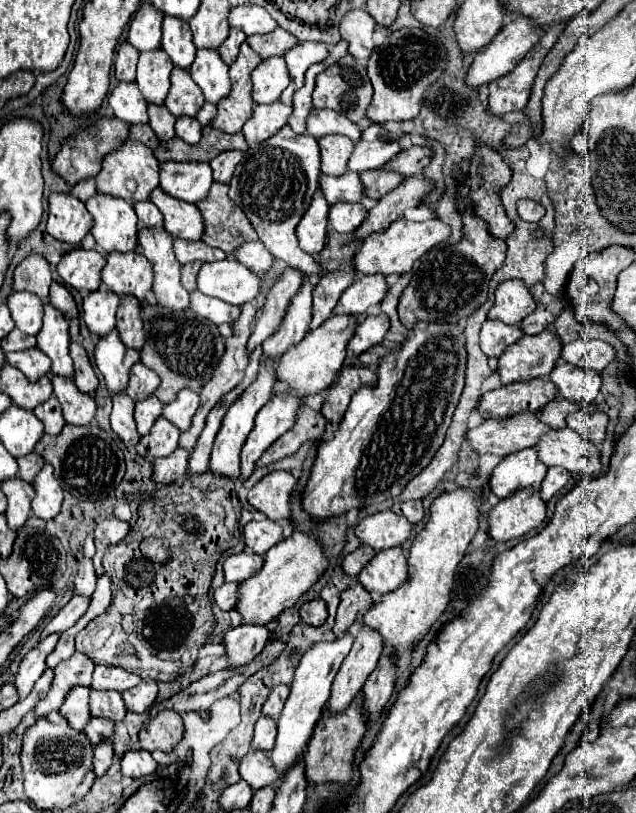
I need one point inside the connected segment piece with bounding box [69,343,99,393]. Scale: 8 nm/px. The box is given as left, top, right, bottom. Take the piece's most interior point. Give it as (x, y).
(85, 378)

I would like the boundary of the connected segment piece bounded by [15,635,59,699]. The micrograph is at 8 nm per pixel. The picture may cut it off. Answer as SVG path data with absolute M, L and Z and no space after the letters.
M53 635L53 637L47 637L45 641L39 641L39 645L35 649L31 649L25 655L25 659L21 661L19 673L15 679L19 699L25 699L31 693L37 677L41 677L41 673L45 671L45 657L53 651L57 639L59 639L59 635Z

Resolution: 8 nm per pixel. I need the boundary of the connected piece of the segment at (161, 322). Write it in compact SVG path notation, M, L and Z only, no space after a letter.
M145 305L141 311L145 323L145 347L141 349L141 361L153 369L161 377L161 385L157 389L157 397L161 403L171 403L177 399L181 389L199 391L205 381L209 381L213 373L213 365L223 357L225 343L219 335L217 325L199 317L195 311L187 309L185 313L177 313L173 309L165 309L161 305Z

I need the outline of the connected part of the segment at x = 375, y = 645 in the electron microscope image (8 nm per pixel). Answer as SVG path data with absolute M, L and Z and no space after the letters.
M361 627L355 637L351 653L345 657L345 661L333 681L331 697L325 705L327 713L331 713L331 715L343 713L353 703L353 699L363 689L369 673L375 671L381 651L383 651L381 637L377 637L377 633L373 633L373 629Z

